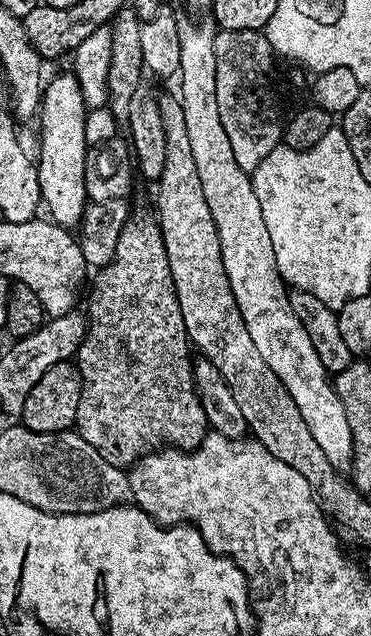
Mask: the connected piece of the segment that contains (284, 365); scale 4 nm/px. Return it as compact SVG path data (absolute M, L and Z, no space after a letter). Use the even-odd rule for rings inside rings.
M186 19L179 22L181 63L177 74L177 100L183 107L185 131L189 131L189 148L193 151L197 176L201 178L201 192L205 195L205 203L209 203L209 215L213 215L213 223L217 223L217 239L221 239L221 263L225 263L225 275L229 275L229 287L233 291L233 299L237 299L237 311L241 311L241 319L245 319L245 331L249 331L249 339L253 339L261 359L265 359L267 366L273 370L273 375L281 379L285 391L293 395L293 403L297 403L297 411L301 411L301 419L305 419L305 427L309 427L309 435L313 435L313 440L317 442L317 447L321 447L325 459L329 459L336 472L343 475L346 474L346 469L348 472L352 468L355 460L351 420L345 411L345 403L337 395L334 380L321 359L317 359L317 350L289 303L289 286L279 273L273 239L269 239L269 227L265 227L265 215L261 215L259 190L251 181L251 173L238 166L233 157L232 144L221 125L216 96L217 56L213 52L217 29L210 20L207 21L200 25L194 25Z

